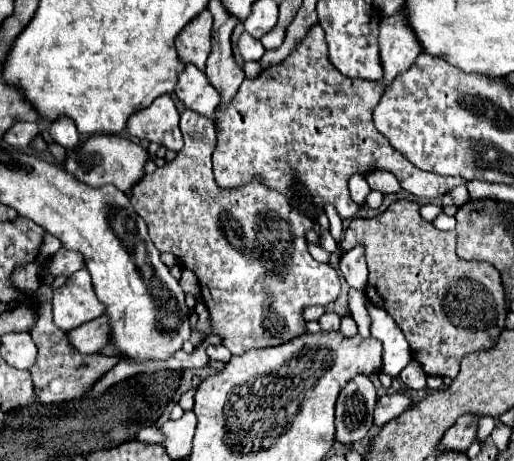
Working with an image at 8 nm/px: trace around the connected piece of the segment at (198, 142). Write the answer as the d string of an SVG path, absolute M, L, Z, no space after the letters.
M184 111L180 117L180 131L184 135L184 147L176 159L158 167L152 175L144 175L132 189L132 205L136 213L146 221L150 239L160 253L174 253L182 267L192 269L198 275L202 299L210 311L210 335L192 331L192 345L206 345L208 337L220 337L222 345L234 355L242 355L250 349L264 349L282 345L300 337L306 331L302 311L312 305L328 305L336 301L340 293L340 277L330 265L318 263L310 251L306 233L314 227L314 221L298 211L286 195L270 189L260 177L252 177L246 185L236 189L222 189L212 175L212 151L216 145L214 121L194 111Z

